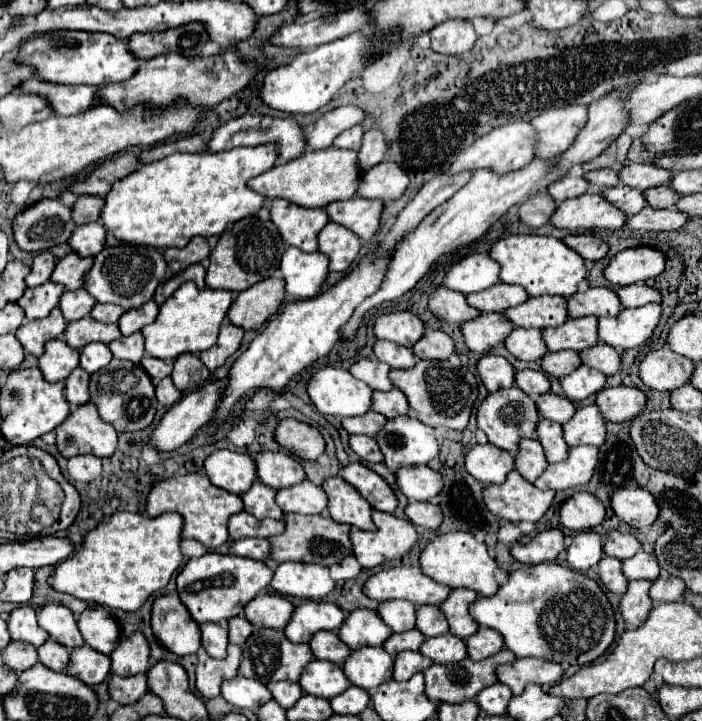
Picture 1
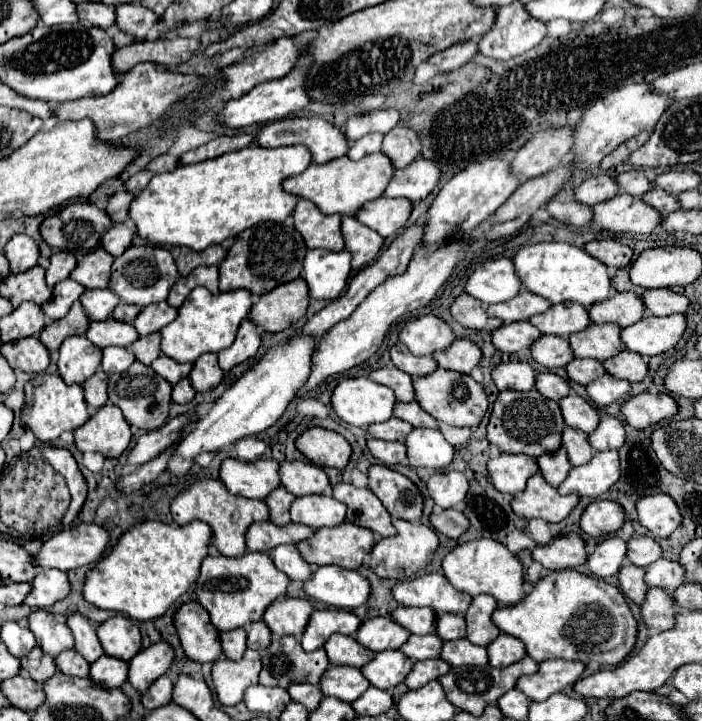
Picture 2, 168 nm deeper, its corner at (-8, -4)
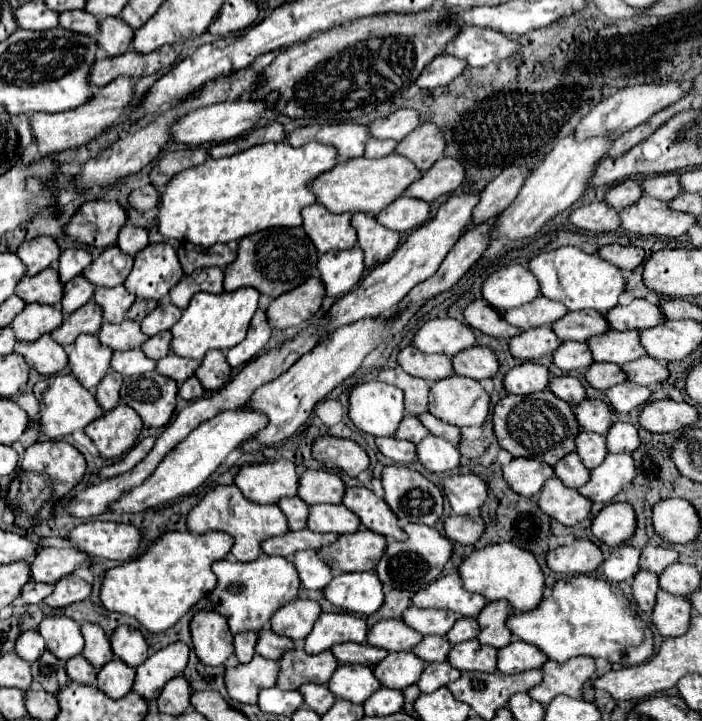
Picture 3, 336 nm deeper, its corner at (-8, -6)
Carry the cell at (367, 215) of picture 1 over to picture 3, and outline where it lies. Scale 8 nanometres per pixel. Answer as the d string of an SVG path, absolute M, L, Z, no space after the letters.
M403 196L403 198L395 200L395 204L391 204L391 208L385 208L383 212L379 212L377 220L391 230L407 232L407 230L413 230L413 228L421 226L423 222L427 222L429 212L431 212L429 202Z

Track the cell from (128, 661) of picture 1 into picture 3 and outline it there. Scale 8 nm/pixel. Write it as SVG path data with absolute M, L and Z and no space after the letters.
M173 642L163 650L149 656L139 668L135 676L133 690L141 694L145 700L157 700L163 686L179 676L189 662L189 646L183 642Z

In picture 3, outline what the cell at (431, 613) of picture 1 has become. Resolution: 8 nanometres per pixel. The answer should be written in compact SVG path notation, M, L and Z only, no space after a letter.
M459 618L455 622L455 626L447 632L447 640L451 644L457 644L457 642L473 640L473 638L477 638L477 634L479 634L479 626L477 626L477 620L475 618L471 618L471 620Z

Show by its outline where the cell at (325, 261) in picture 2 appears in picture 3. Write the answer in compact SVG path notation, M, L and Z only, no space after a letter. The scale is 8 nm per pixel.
M353 246L349 250L325 252L319 256L317 268L321 272L327 296L343 296L361 280L365 272L363 250Z

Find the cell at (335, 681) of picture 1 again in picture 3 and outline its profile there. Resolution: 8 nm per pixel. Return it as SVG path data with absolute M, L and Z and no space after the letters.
M341 664L327 686L337 698L353 704L363 704L373 692L381 688L373 670L363 664Z

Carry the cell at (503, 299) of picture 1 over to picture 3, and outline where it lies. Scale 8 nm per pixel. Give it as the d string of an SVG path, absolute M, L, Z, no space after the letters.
M539 296L537 300L521 306L521 308L511 308L507 310L503 316L509 324L521 328L521 330L529 330L529 328L537 328L537 326L551 326L553 322L557 322L559 318L563 318L567 314L567 306L549 300L545 296Z

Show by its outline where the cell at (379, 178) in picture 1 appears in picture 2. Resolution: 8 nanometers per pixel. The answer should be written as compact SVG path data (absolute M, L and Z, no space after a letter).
M417 158L411 166L395 170L395 178L387 184L385 196L389 198L407 198L411 202L423 200L439 182L439 168L431 160Z

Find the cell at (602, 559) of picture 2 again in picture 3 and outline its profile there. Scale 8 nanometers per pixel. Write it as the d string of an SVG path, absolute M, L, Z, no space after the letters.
M623 544L611 552L611 556L603 562L603 572L607 580L611 582L623 582L633 580L639 572L639 548L633 548L629 544Z

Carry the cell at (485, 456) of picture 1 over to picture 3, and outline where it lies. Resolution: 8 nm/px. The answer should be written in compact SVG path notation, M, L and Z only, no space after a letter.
M515 458L507 466L503 466L503 474L507 484L517 492L527 498L533 498L541 492L543 484L555 474L551 466L539 462L539 460L529 460L529 458Z

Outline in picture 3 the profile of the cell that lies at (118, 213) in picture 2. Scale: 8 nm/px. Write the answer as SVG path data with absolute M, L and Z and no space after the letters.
M145 184L145 186L131 192L129 204L133 208L141 210L141 212L147 212L147 210L151 210L151 208L155 208L159 204L159 192L157 192L157 188L153 184Z

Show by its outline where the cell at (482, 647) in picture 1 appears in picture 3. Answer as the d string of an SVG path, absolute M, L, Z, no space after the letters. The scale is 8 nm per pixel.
M513 640L509 646L499 650L497 668L503 674L519 674L525 670L541 668L547 662L547 656L523 640Z

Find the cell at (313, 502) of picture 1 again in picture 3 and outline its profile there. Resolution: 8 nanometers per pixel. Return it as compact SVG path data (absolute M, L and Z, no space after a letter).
M315 504L309 512L307 528L313 532L335 532L335 534L351 534L359 530L359 516L347 510L343 504Z

